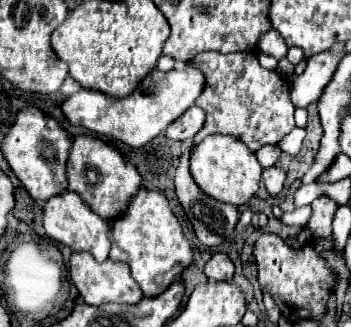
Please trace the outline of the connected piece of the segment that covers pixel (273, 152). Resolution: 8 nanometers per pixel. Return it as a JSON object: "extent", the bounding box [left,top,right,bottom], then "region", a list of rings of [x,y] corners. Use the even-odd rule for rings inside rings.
{"extent":[257,145,281,167],"region":[[[265,145],[265,147],[261,147],[261,149],[257,151],[257,159],[259,159],[261,167],[271,167],[271,165],[275,165],[277,159],[279,159],[279,155],[281,155],[279,145]]]}

